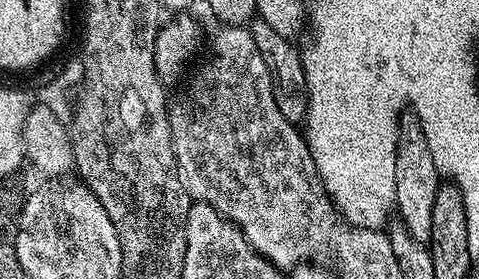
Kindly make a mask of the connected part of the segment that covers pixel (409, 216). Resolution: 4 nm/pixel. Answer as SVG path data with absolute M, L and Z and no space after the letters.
M406 111L400 117L400 136L396 151L396 195L394 203L400 224L412 235L412 239L429 242L432 235L432 203L436 203L436 191L440 174L436 163L432 163L432 151L428 151L422 124L413 113Z

